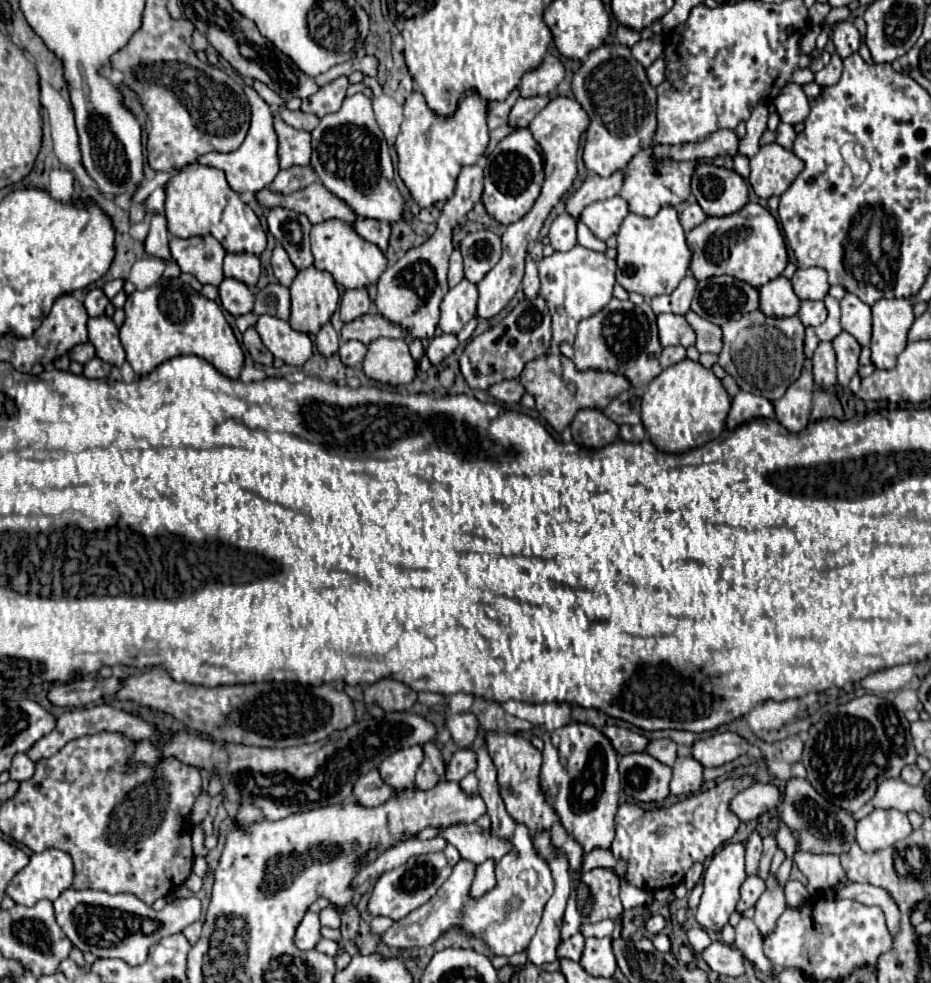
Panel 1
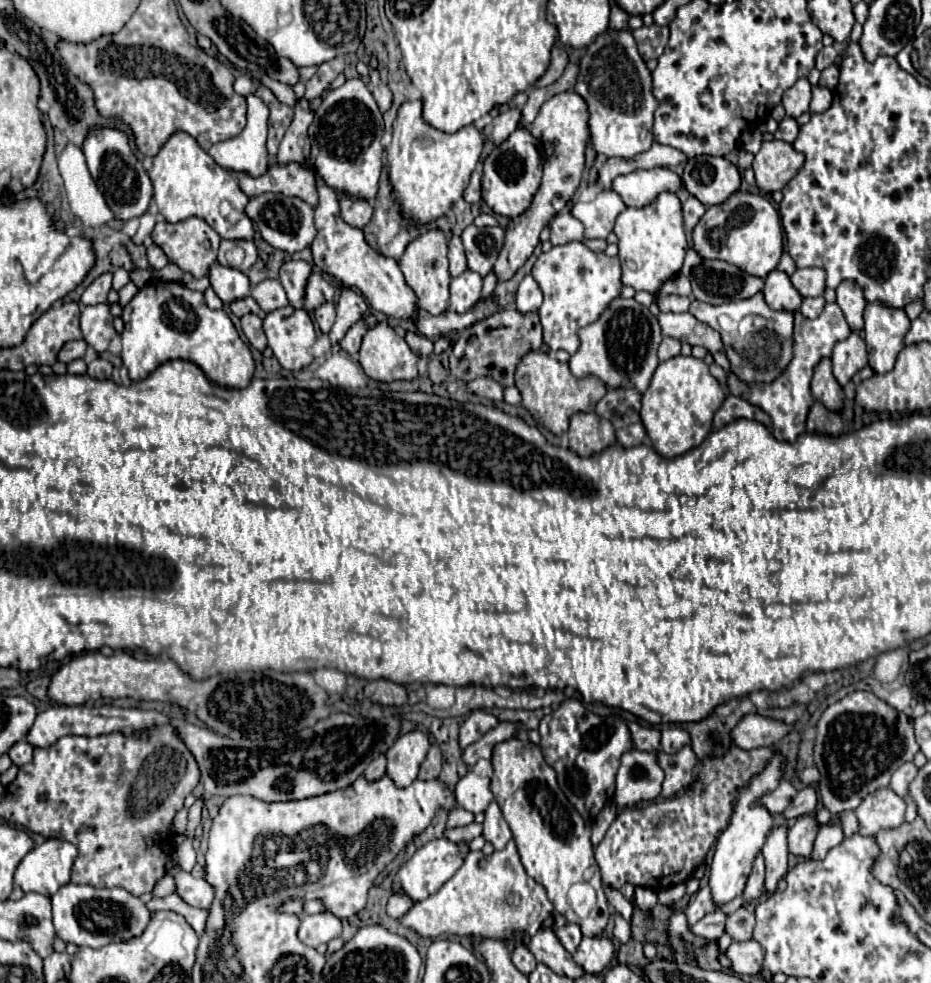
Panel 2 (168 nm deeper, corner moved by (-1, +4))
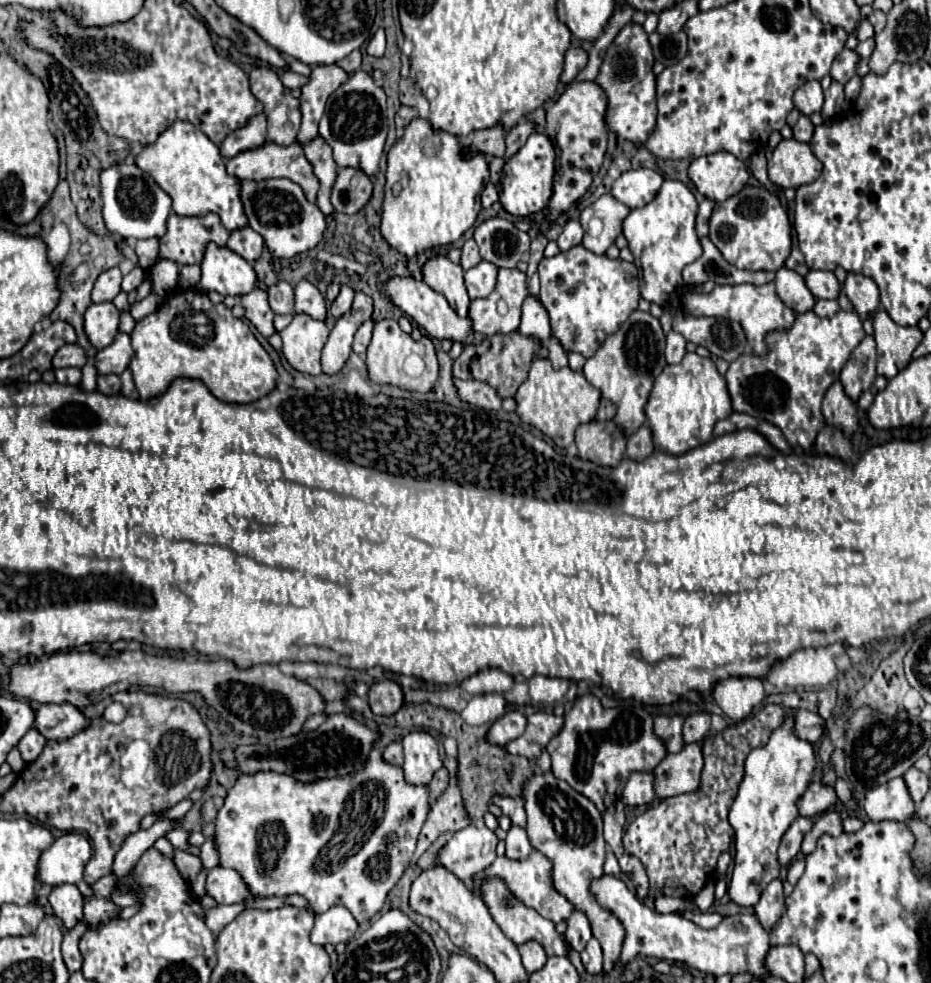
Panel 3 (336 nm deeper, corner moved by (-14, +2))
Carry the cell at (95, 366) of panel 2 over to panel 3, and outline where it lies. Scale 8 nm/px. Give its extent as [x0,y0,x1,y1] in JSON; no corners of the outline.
[97,374,121,396]

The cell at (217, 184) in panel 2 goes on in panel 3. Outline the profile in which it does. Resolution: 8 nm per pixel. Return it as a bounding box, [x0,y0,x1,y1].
[135,120,247,232]

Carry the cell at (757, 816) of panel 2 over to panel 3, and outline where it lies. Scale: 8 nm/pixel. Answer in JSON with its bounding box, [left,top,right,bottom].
[729,710,815,906]

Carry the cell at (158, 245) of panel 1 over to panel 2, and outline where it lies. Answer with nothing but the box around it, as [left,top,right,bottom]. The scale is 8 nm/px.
[148,242,168,270]

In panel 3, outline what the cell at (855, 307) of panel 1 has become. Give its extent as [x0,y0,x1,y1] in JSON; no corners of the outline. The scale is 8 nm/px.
[843,272,879,320]

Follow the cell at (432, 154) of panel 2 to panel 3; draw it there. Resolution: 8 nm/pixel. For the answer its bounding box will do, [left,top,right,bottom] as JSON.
[381,118,489,258]

